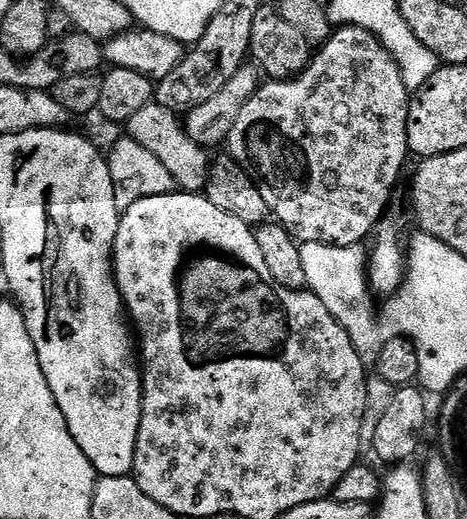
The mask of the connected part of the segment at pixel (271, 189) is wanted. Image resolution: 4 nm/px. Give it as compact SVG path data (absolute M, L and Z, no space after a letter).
M344 25L335 28L330 38L311 56L310 66L299 77L291 81L267 80L259 84L258 90L244 103L244 111L236 115L236 123L228 138L229 156L237 161L240 168L256 183L260 195L264 195L267 210L281 224L285 225L295 238L302 243L320 243L321 245L361 246L366 236L373 234L378 228L378 222L387 216L386 208L390 205L390 196L402 177L402 168L406 165L406 157L411 156L408 147L408 111L410 110L411 90L407 89L400 67L375 33L369 33L355 25Z

